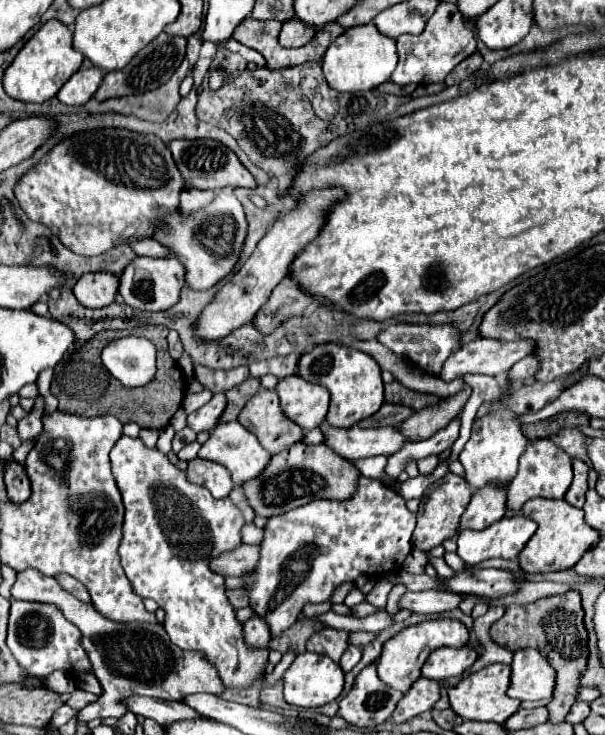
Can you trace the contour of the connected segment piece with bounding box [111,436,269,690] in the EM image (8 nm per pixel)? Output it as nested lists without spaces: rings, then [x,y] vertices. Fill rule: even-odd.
[[[121,436],[111,450],[111,466],[125,504],[119,556],[121,566],[133,584],[133,590],[143,598],[153,598],[159,608],[165,610],[167,634],[171,642],[183,650],[205,654],[205,658],[217,668],[217,674],[227,690],[247,690],[257,680],[263,680],[269,662],[269,648],[247,646],[243,636],[243,624],[237,620],[237,610],[231,606],[225,594],[225,576],[215,574],[209,568],[213,558],[241,546],[243,516],[239,508],[233,506],[229,498],[215,500],[201,486],[187,482],[185,472],[177,470],[157,448],[147,448],[139,438]]]

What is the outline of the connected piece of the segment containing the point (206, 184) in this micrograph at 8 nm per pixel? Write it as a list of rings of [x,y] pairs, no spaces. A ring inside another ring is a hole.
[[[173,140],[171,144],[171,154],[175,158],[177,168],[181,170],[185,182],[193,188],[201,190],[221,190],[225,186],[245,186],[245,188],[255,188],[255,178],[249,174],[249,170],[239,162],[239,158],[221,142],[215,140]]]

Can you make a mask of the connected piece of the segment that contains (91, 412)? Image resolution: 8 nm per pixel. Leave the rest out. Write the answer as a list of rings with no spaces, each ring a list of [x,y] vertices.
[[[101,332],[95,334],[79,352],[71,354],[69,360],[59,362],[55,366],[55,376],[51,382],[51,394],[59,400],[59,410],[65,414],[75,416],[105,416],[111,414],[119,418],[123,424],[135,422],[141,428],[153,428],[163,430],[169,426],[173,414],[179,410],[183,398],[185,398],[185,376],[179,368],[179,364],[169,356],[167,346],[163,338],[151,336],[151,340],[157,344],[157,374],[155,380],[139,386],[139,388],[127,388],[121,382],[117,382],[103,366],[101,362],[101,350],[107,346],[107,342],[119,338],[121,332]]]

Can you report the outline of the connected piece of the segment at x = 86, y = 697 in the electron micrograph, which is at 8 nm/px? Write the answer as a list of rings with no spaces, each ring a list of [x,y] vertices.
[[[76,688],[72,694],[67,704],[77,710],[83,709],[88,704],[96,701],[98,697],[90,692]]]

